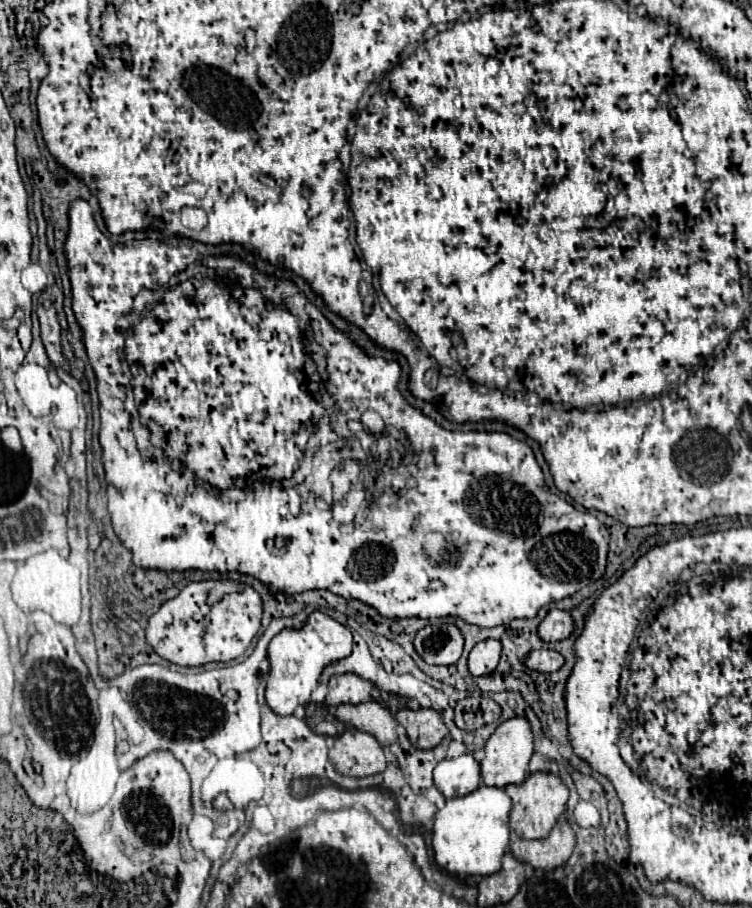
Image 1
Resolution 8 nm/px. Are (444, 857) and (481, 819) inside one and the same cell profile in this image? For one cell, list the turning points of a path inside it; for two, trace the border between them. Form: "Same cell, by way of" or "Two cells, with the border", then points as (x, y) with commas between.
Same cell, by way of (465, 841)

